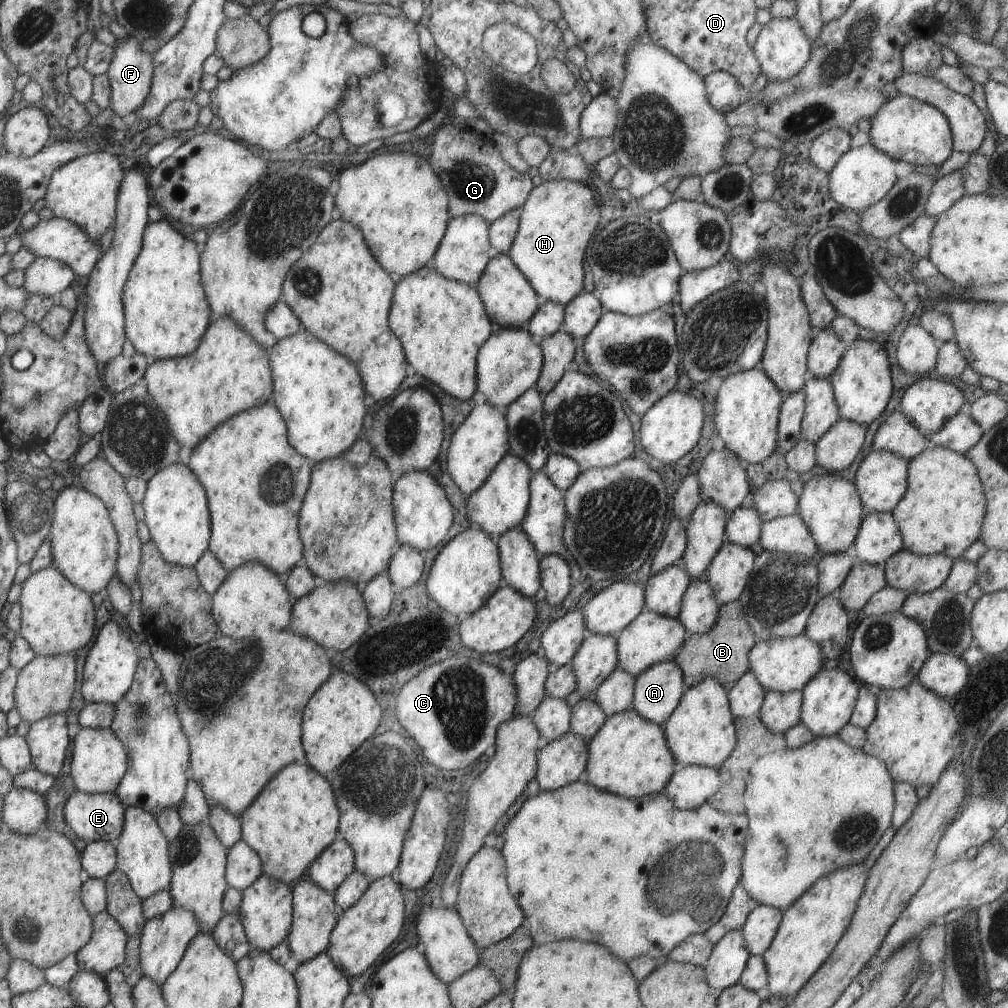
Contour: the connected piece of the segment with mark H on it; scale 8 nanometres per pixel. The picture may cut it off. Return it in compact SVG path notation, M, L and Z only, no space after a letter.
M555 179L534 186L521 206L518 229L506 250L533 290L565 306L583 290L583 254L600 219L590 183Z

